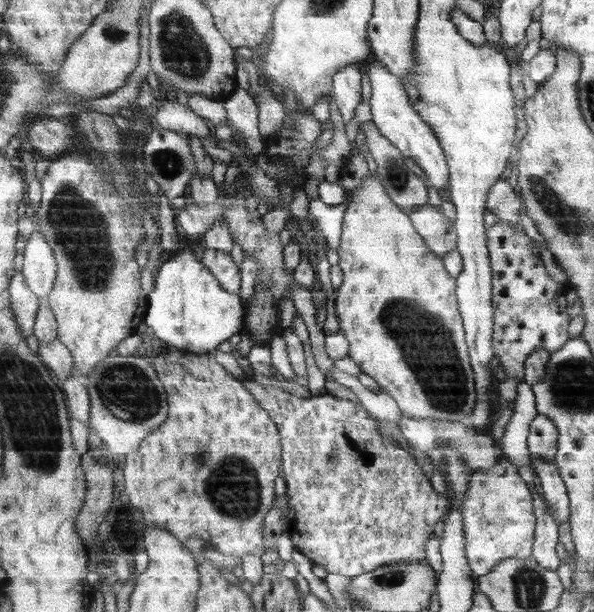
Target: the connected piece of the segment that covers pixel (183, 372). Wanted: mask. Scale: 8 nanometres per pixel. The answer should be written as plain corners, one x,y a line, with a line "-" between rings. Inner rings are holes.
172,347
170,353
160,353
160,355
156,353
150,359
167,391
170,417
166,419
166,423
158,431
154,431
152,435
148,435
144,439
144,443
140,447
142,451
138,451
134,459
130,457
128,463
126,463
128,467
125,466
123,469
129,500
132,501
132,505
142,509
148,526
165,529
172,533
172,535
175,535
180,541
188,541
190,537
200,538
205,541
206,546
212,547
224,555
234,555
242,559
248,554
258,555
258,557
264,555
266,550
265,517
275,507
278,496
275,492
275,486
277,479
282,477
283,469
283,445
277,423
270,417
269,412
265,411
261,404
254,399
253,392
241,380
238,380
236,376
230,375
230,372
226,371
226,368
210,354
192,354
187,350
180,351
180,349

